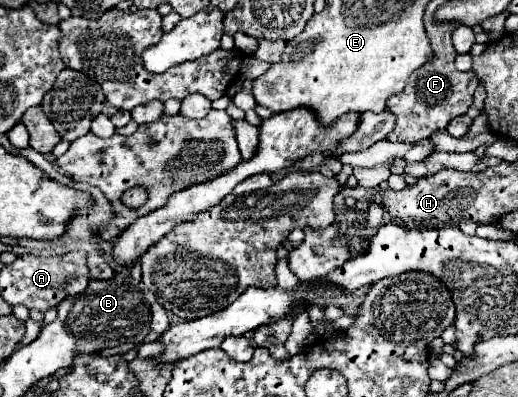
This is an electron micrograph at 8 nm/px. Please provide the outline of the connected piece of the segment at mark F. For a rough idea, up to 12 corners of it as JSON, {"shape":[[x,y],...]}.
{"shape":[[424,22],[432,58],[386,100],[390,142],[414,144],[466,114],[480,84],[458,72],[454,28]]}

